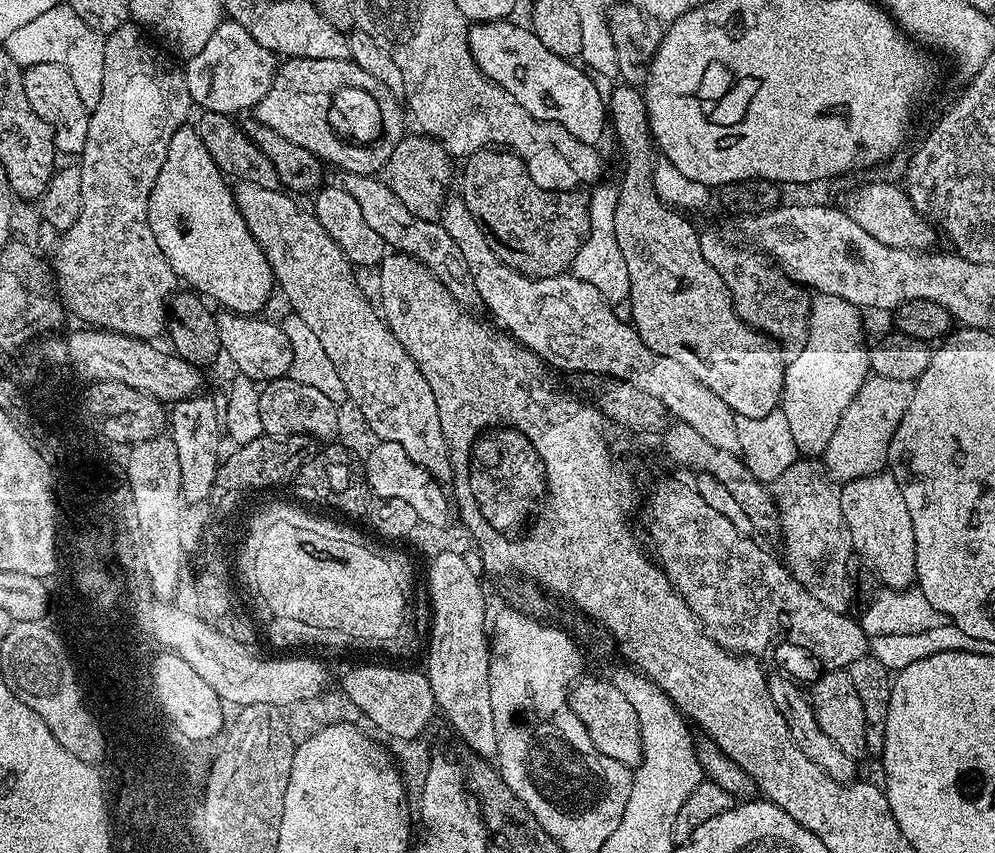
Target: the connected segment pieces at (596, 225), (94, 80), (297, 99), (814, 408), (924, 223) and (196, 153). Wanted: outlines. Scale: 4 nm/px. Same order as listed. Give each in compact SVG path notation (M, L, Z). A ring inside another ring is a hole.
M615 187L591 189L592 196L587 197L590 230L584 239L584 245L578 250L570 269L571 275L582 282L590 282L598 294L613 306L623 305L628 299L630 290L630 274L626 274L626 258L622 258L622 250L618 250L618 238L614 236L614 210L620 197Z
M62 2L54 10L46 10L39 18L33 18L14 30L10 38L2 41L2 46L20 64L21 69L34 66L38 62L58 62L58 66L66 66L70 70L70 78L74 78L74 87L88 109L98 106L98 98L102 98L102 66L104 65L104 41L101 33L94 31L74 9Z
M292 58L281 63L272 82L272 89L266 94L266 98L256 104L254 116L266 126L270 126L270 130L278 130L282 138L290 138L294 146L306 146L306 150L324 161L325 165L332 167L333 164L334 167L341 168L341 173L353 172L359 176L383 173L386 158L390 158L392 148L398 146L398 142L406 135L406 112L401 101L393 92L386 90L386 86L382 86L378 78L370 78L370 74L366 74L366 70L362 70L362 66L358 66L350 58ZM340 84L356 84L367 99L379 100L380 107L383 108L382 121L386 125L386 134L380 136L380 144L376 144L376 148L368 148L363 142L356 148L344 148L344 144L340 144L340 140L332 136L332 128L328 128L328 92L332 92L332 88L340 88Z
M820 294L812 301L806 346L802 346L800 353L787 361L782 397L782 410L786 414L786 422L790 422L790 432L794 434L794 442L801 453L823 453L826 442L830 442L842 414L846 414L846 406L852 401L852 396L858 394L861 383L870 375L869 349L860 348L864 344L864 324L860 321L860 316L861 309L837 296Z
M874 182L854 190L847 196L844 209L862 230L866 230L883 245L893 246L895 249L923 252L935 245L933 242L936 234L932 230L933 225L923 213L917 211L910 202L908 193L897 183L894 185L886 182Z
M192 126L179 128L174 134L174 138L170 138L170 150L166 150L166 162L162 162L162 170L158 170L158 178L154 178L154 190L150 190L150 202L148 203L148 221L150 222L150 230L154 230L154 238L158 238L158 246L162 250L162 254L166 254L166 262L170 262L174 274L183 283L184 280L188 283L185 285L189 289L195 290L209 301L217 300L221 309L237 312L243 316L254 316L263 313L264 303L272 296L272 288L274 292L272 270L270 262L266 260L266 254L262 254L262 246L258 246L258 242L254 242L254 234L250 234L244 216L236 205L233 189L230 184L228 188L227 183L229 184L229 181L214 162L214 158L210 158L210 150L206 150L206 145L202 143L199 131Z

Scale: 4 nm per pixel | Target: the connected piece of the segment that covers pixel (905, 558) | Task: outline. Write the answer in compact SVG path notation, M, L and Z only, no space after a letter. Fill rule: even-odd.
M885 470L847 481L840 488L840 501L855 555L864 559L861 561L885 589L911 589L916 582L914 526L910 522L910 510L906 510L906 502L902 499L902 490L898 490L892 473Z

